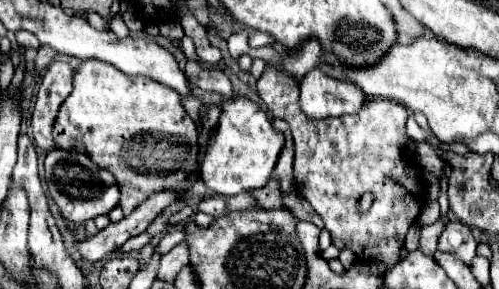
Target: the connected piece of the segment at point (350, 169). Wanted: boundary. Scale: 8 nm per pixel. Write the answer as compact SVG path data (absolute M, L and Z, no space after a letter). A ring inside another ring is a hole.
M266 67L258 79L258 95L274 117L290 123L296 145L296 189L322 217L332 235L332 245L352 249L358 259L384 259L390 267L396 265L404 237L428 197L428 183L416 165L414 153L408 149L406 107L390 99L368 99L358 113L338 119L308 119L300 109L296 81L274 67ZM364 193L374 197L368 211L358 209Z

